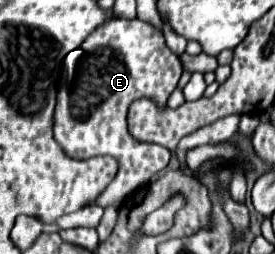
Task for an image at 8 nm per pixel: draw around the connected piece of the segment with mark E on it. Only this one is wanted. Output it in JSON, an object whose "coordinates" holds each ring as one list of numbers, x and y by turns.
{"coordinates":[[115,18,111,24,105,24,103,28,97,28,85,42,79,46,79,50,73,52,71,60,67,60,63,70,63,84,57,92,57,106,55,106,55,122,53,132,57,144,63,148,63,152,75,160,91,158,91,156,111,156,119,162,119,172,111,184,111,190,105,190,95,204,107,208,121,204,131,192,143,188,151,180,153,174,163,170,169,164,171,152,159,144,153,142,141,142,133,138,127,130,127,110,131,102,139,98,151,98,157,102,157,106,163,110,167,106,167,100,171,92,177,88,177,82,181,78,183,66,177,54,173,54,163,38,163,32,155,28,149,22,143,20,119,20]]}

